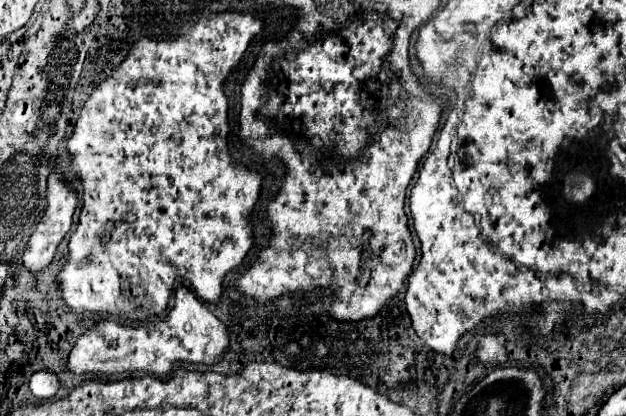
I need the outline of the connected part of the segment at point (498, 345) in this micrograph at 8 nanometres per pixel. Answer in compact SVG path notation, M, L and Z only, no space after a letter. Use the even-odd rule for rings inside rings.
M484 335L480 341L480 347L476 351L476 357L482 363L490 363L490 361L498 361L504 363L506 361L506 351L504 351L504 337L502 335Z

